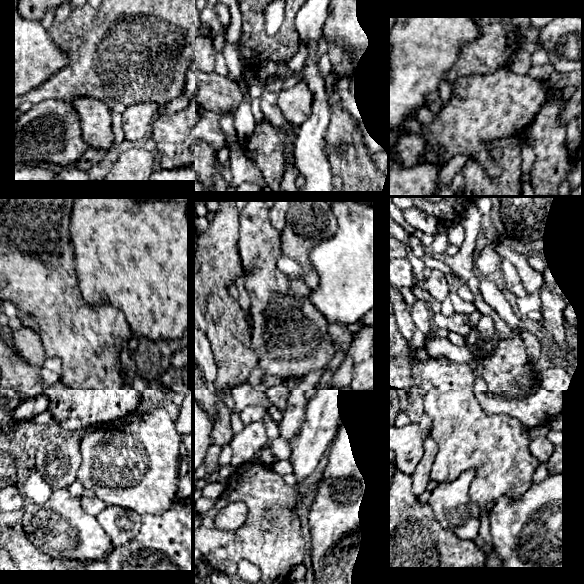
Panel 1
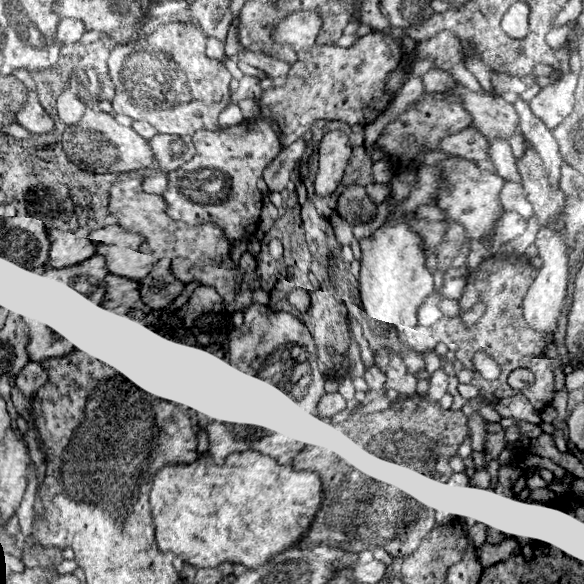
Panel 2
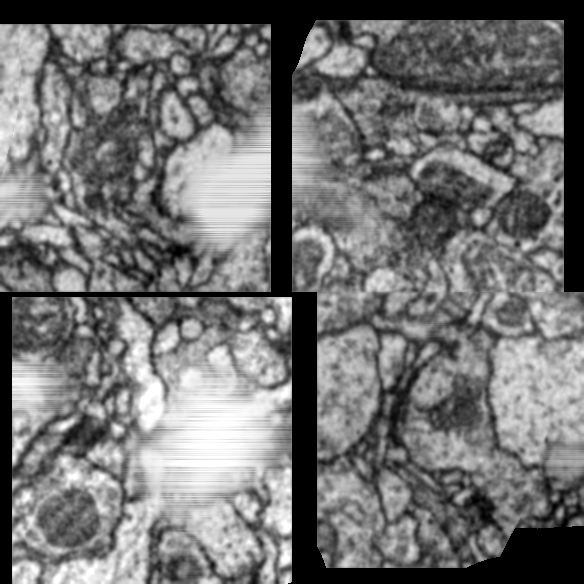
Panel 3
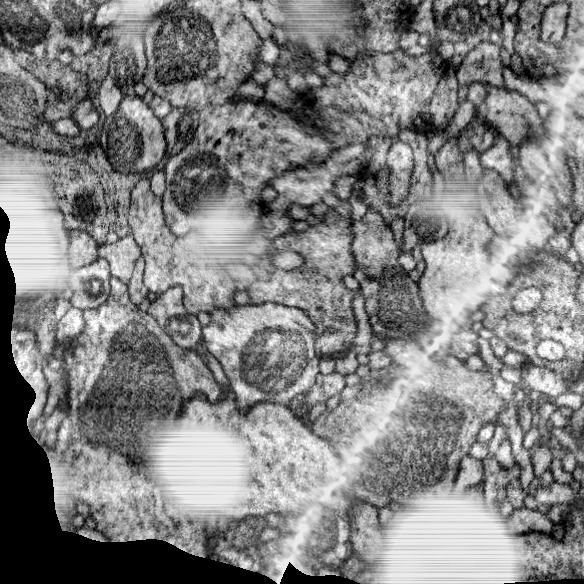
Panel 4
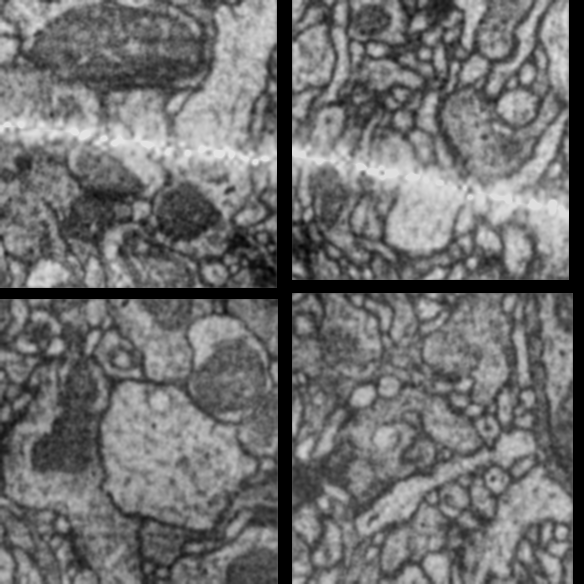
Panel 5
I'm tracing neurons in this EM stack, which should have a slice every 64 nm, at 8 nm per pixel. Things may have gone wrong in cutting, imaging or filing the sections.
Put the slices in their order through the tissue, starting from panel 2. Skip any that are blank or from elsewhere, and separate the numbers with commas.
2, 4, 1, 5, 3

